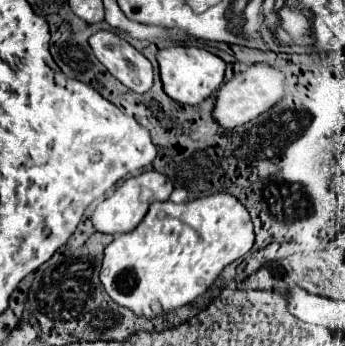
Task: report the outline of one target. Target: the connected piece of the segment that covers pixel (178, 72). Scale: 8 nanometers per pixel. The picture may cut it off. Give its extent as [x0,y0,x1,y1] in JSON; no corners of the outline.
[157,45,227,105]

